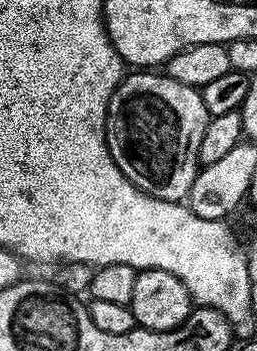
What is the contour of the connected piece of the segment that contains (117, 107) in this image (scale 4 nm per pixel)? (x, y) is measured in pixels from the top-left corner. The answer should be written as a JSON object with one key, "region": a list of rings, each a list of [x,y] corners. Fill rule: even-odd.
{"region":[[[133,70],[111,94],[105,119],[105,137],[111,158],[139,190],[167,202],[188,197],[199,171],[199,142],[210,122],[198,89],[157,70]]]}

